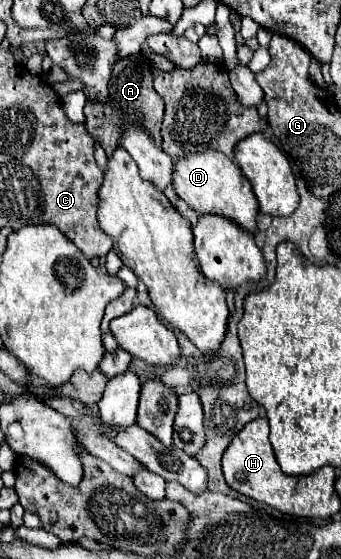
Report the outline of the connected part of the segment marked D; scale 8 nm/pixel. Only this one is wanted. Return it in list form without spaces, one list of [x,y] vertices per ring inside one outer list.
[[[210,150],[204,154],[192,154],[188,158],[176,160],[174,190],[200,216],[202,214],[224,216],[250,234],[258,232],[256,216],[260,214],[260,208],[258,208],[258,200],[250,188],[250,182],[248,182],[248,178],[244,178],[238,164],[230,158],[224,158],[224,154],[220,154],[220,152]]]

